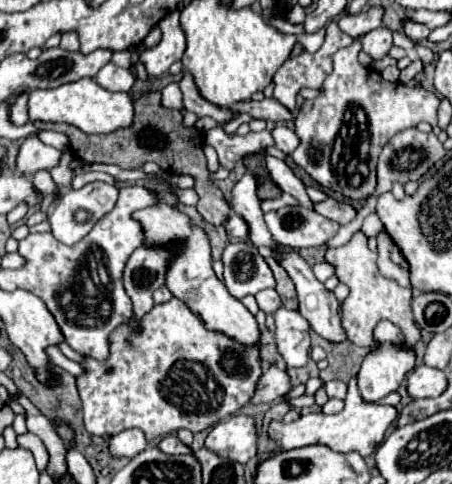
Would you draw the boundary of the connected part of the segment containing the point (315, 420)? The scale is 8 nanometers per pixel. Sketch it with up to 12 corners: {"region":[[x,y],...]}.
{"region":[[355,379],[337,415],[271,421],[281,451],[327,445],[375,453],[395,407],[361,401]]}

